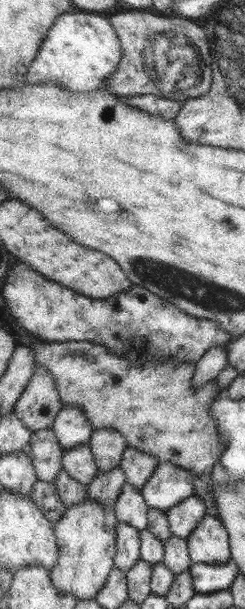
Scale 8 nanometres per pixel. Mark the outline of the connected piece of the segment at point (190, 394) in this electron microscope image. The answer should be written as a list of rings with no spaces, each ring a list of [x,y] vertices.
[[[38,341],[32,345],[32,349],[36,352],[36,367],[48,368],[56,379],[63,407],[80,407],[95,430],[112,429],[122,433],[129,447],[156,457],[160,464],[172,463],[207,479],[213,475],[216,463],[224,454],[225,443],[220,435],[218,421],[212,417],[211,408],[225,391],[220,390],[216,380],[195,388],[196,363],[176,365],[170,361],[134,365],[128,359],[110,353],[109,347],[90,342]]]

